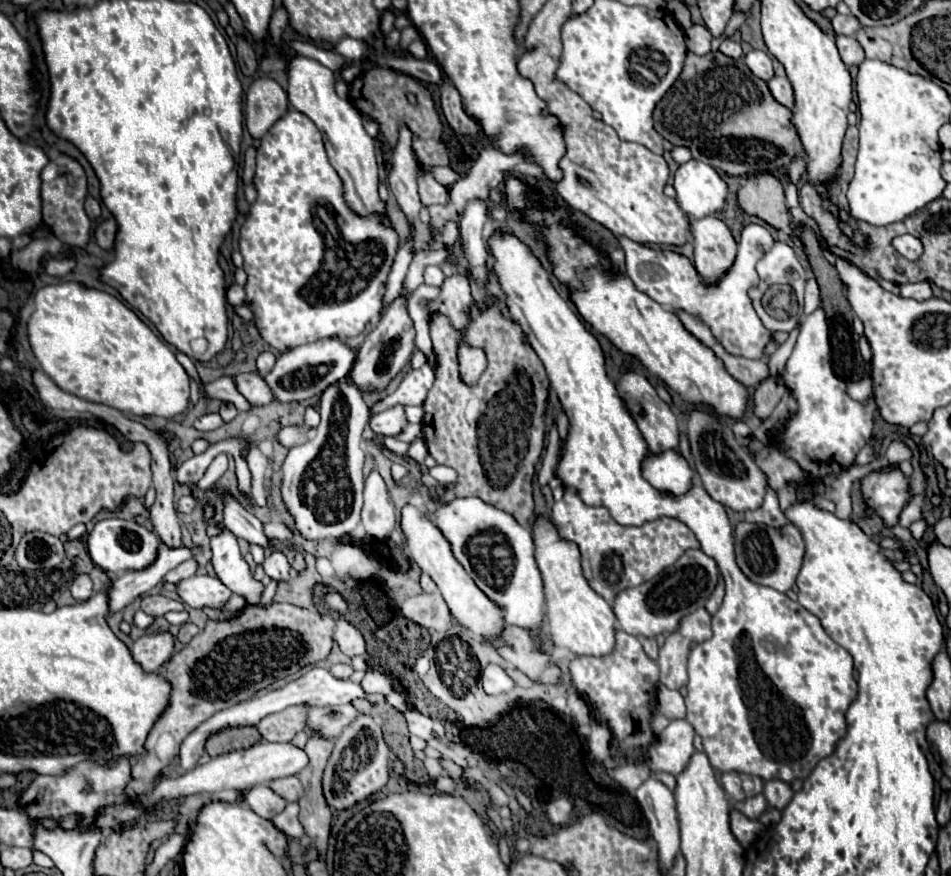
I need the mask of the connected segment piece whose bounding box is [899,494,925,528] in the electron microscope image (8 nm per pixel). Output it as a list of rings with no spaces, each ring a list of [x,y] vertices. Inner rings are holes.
[[[917,494],[913,496],[913,500],[903,508],[901,516],[899,516],[899,524],[901,526],[911,526],[915,520],[921,518],[921,510],[923,510],[923,500],[925,500],[925,494]]]

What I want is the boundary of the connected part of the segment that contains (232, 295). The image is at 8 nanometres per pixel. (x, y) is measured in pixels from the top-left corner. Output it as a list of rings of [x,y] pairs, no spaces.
[[[231,284],[229,286],[229,304],[245,304],[243,302],[245,300],[245,290],[243,290],[243,286],[239,286],[239,284]]]

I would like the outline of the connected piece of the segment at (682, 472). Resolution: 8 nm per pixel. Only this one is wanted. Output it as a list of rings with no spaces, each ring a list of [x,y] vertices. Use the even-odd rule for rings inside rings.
[[[649,450],[643,458],[641,472],[653,488],[675,496],[687,494],[695,480],[695,470],[679,450],[663,450],[659,454]]]

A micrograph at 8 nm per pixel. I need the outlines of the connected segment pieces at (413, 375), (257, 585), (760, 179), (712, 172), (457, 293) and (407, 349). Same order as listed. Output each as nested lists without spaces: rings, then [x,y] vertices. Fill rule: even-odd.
[[[425,364],[419,370],[409,370],[402,380],[395,394],[388,395],[385,400],[381,400],[373,406],[373,414],[381,412],[381,408],[389,408],[389,404],[395,406],[395,404],[405,404],[406,402],[406,405],[410,406],[423,405],[429,388],[435,382],[435,368],[431,364]],[[403,389],[407,389],[409,394],[405,393]]]
[[[223,522],[217,524],[217,528],[223,532],[211,538],[211,550],[213,550],[213,568],[219,580],[231,592],[241,594],[249,604],[259,604],[261,594],[265,590],[263,582],[251,576],[247,562],[241,558],[235,534],[227,530]]]
[[[755,174],[737,192],[743,212],[753,214],[777,230],[789,228],[789,212],[785,206],[783,184],[773,174]]]
[[[689,160],[681,164],[675,172],[673,186],[679,208],[697,218],[721,212],[729,192],[719,172],[701,160]]]
[[[453,274],[445,280],[441,294],[435,300],[429,300],[429,312],[445,314],[455,330],[463,330],[469,322],[469,304],[471,288],[467,274]]]
[[[397,296],[387,308],[381,310],[381,316],[375,322],[373,330],[365,336],[357,352],[357,358],[353,362],[353,368],[349,372],[351,384],[357,386],[361,394],[383,392],[397,378],[403,366],[409,362],[413,350],[415,350],[415,328],[407,312],[407,298]]]

